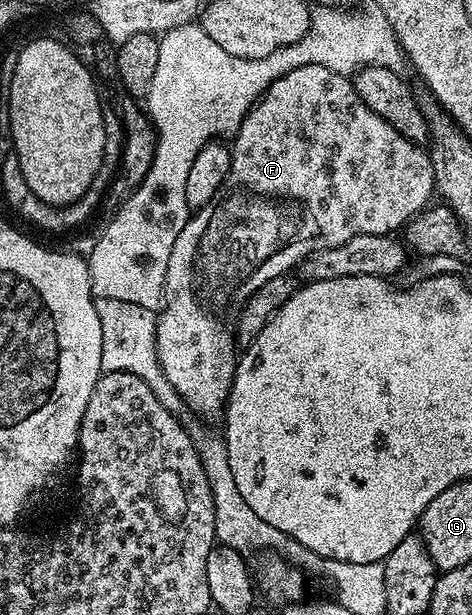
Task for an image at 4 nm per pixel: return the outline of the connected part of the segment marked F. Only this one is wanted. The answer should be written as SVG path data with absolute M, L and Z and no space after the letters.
M302 65L298 69L290 69L290 73L278 77L278 81L269 85L255 105L244 114L242 125L231 140L230 150L232 152L230 173L220 187L218 198L211 199L206 206L199 208L189 218L182 233L178 233L178 241L174 241L174 249L170 249L170 265L166 265L164 282L164 305L160 308L156 320L156 352L158 361L162 365L162 373L166 373L166 381L170 381L170 385L174 385L174 389L180 394L185 408L189 412L192 410L196 414L193 416L204 421L209 421L208 419L214 418L216 414L217 418L228 406L228 394L236 376L238 362L236 320L233 316L243 307L250 293L254 293L254 289L262 289L262 285L266 285L270 277L291 272L300 260L314 254L315 251L342 245L342 241L350 241L350 237L390 235L399 232L409 219L419 215L429 206L428 198L433 198L436 185L431 154L423 146L411 143L409 139L402 137L402 133L398 133L394 125L390 125L385 119L378 117L378 113L371 111L362 101L362 97L358 97L358 93L352 88L349 76L340 75L322 65Z

